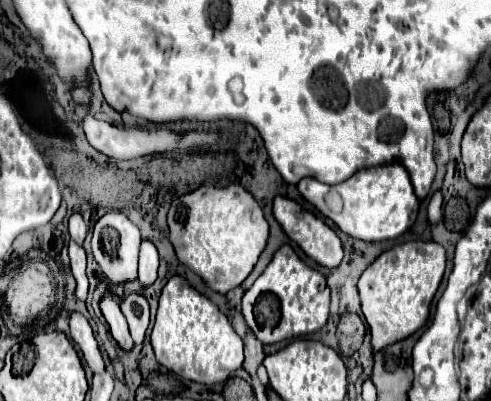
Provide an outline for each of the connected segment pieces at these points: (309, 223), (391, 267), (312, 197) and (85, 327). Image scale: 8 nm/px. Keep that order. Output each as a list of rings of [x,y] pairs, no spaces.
[[[275,197],[273,215],[287,233],[291,241],[295,241],[307,257],[323,267],[337,267],[343,259],[343,247],[339,237],[331,227],[327,227],[321,219],[307,213],[301,205],[291,199]]]
[[[417,241],[381,253],[365,269],[357,289],[361,295],[361,311],[371,329],[371,343],[375,351],[409,337],[425,325],[429,317],[429,305],[441,285],[445,267],[447,253],[443,245],[435,241]]]
[[[399,163],[363,169],[341,185],[323,185],[315,179],[303,179],[297,185],[299,193],[329,217],[343,233],[359,241],[385,241],[399,237],[417,219],[419,199],[405,169]]]
[[[73,313],[69,319],[69,325],[71,325],[71,339],[79,345],[89,369],[93,371],[93,375],[101,375],[105,371],[105,363],[89,321],[83,315]]]

